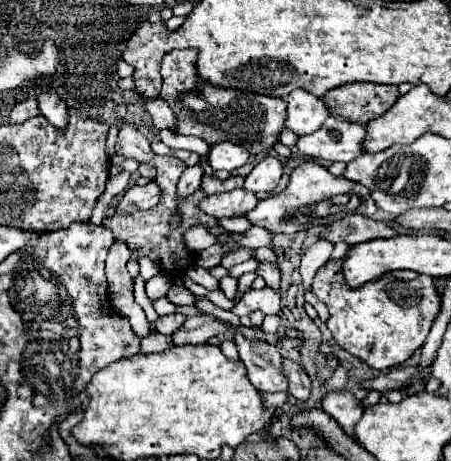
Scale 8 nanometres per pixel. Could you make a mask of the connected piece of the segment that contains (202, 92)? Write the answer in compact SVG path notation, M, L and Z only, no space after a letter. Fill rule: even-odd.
M196 48L172 50L162 60L162 94L176 112L176 132L182 136L196 136L208 144L216 144L222 140L230 140L242 146L262 146L264 150L272 150L278 142L278 132L284 128L286 118L286 102L274 96L262 96L254 92L240 92L234 88L216 88L204 84L196 76Z

